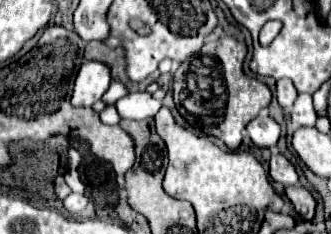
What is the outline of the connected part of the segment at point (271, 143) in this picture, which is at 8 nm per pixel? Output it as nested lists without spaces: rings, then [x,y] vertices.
[[[261,113],[247,125],[247,133],[257,147],[273,149],[277,145],[281,129],[275,119],[271,119],[267,113]]]

